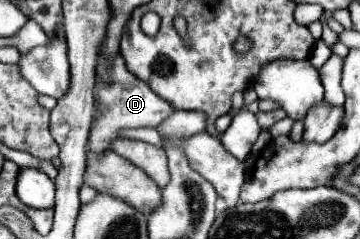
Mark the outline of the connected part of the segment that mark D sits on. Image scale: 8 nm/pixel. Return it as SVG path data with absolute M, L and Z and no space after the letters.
M118 53L114 61L98 55L96 63L96 101L102 105L102 113L94 119L88 149L96 155L104 155L112 151L112 143L120 137L122 129L138 129L138 127L156 127L162 119L166 119L174 109L160 99L146 83L142 83L136 75L124 69L124 57Z

